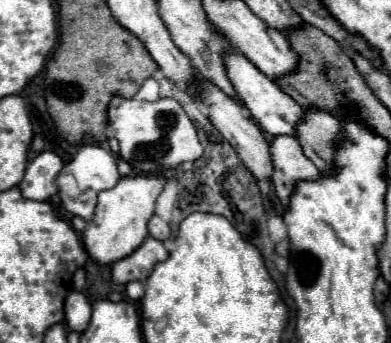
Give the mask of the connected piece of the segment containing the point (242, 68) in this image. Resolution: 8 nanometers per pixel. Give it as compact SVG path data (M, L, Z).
M228 53L224 55L224 63L228 69L228 79L232 81L238 101L244 103L244 107L248 109L248 113L252 115L252 119L260 125L262 131L270 133L270 135L296 135L296 123L300 123L300 119L304 119L304 107L298 105L290 95L284 95L284 91L280 91L280 87L276 87L276 83L272 79L268 79L264 73L260 73L242 53Z

